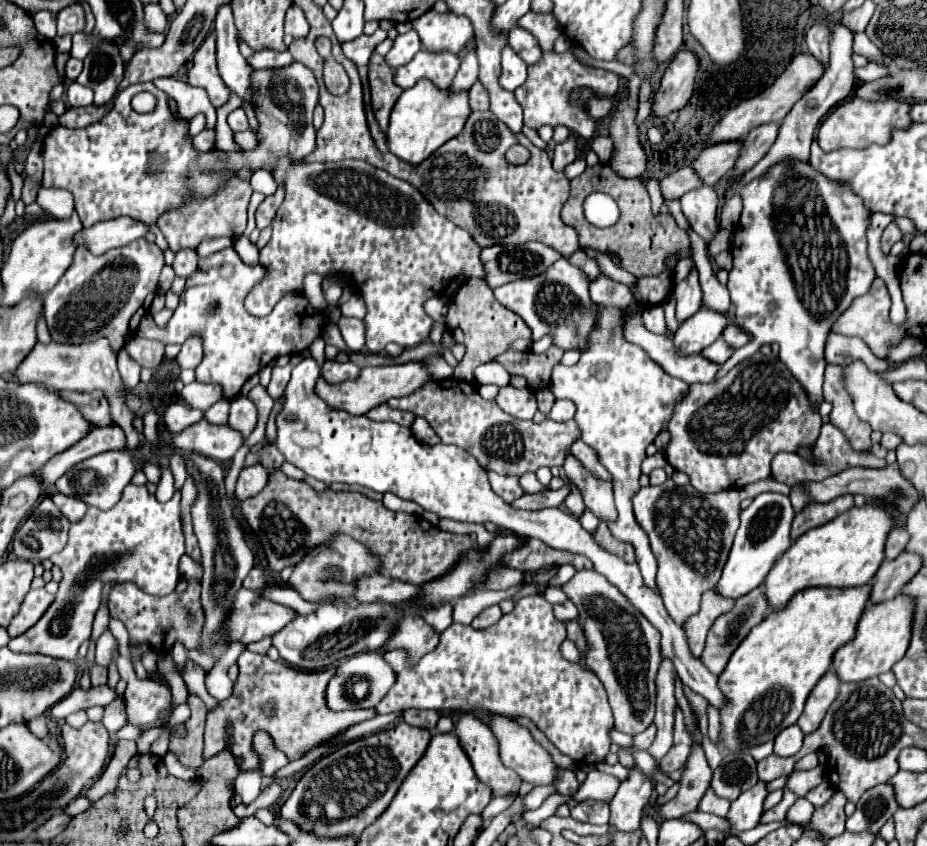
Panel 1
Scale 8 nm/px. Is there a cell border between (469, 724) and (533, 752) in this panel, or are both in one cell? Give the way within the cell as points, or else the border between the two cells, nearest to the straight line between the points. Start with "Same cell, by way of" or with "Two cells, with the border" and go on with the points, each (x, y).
Two cells, with the border (485, 719), (497, 740), (499, 755), (503, 765), (515, 771), (524, 782)

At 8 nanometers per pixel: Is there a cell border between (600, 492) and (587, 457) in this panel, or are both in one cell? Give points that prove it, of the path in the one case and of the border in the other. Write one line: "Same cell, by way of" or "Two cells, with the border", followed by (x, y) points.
Two cells, with the border (570, 454), (573, 454), (583, 464), (583, 467), (586, 467), (586, 470), (591, 472), (591, 475), (606, 482), (612, 482)

